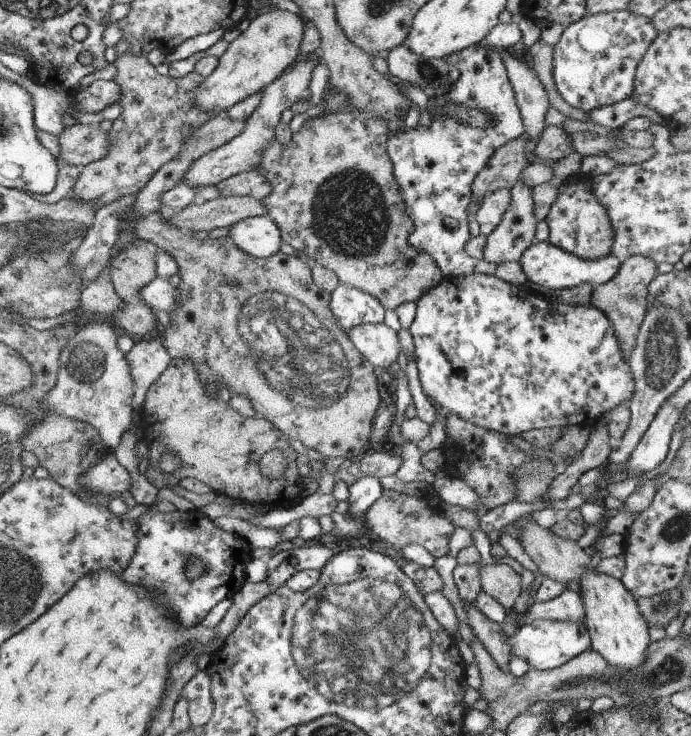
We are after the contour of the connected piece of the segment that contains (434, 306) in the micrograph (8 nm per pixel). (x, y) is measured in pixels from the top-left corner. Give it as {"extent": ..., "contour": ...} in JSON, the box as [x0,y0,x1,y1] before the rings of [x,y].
{"extent":[409,274,634,437],"contour":[[[469,274],[463,277],[444,279],[437,286],[423,294],[416,302],[414,320],[409,326],[409,334],[413,339],[413,354],[417,364],[419,382],[423,394],[429,396],[440,407],[445,407],[447,413],[455,413],[461,419],[494,431],[507,437],[520,437],[525,432],[534,429],[581,425],[593,427],[599,418],[607,411],[628,403],[634,394],[634,379],[632,378],[628,362],[622,358],[617,338],[608,319],[590,304],[567,305],[557,303],[548,296],[542,296],[525,287],[509,285],[492,275]]]}

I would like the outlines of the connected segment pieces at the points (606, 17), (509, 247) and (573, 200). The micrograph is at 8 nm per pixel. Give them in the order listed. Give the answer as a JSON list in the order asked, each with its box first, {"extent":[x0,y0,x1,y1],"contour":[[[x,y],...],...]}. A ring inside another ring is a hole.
[{"extent":[551,9,657,112],"contour":[[[626,9],[593,15],[586,14],[580,20],[565,27],[561,38],[552,48],[551,71],[557,93],[566,104],[583,112],[629,98],[637,64],[656,36],[657,32],[649,19],[630,14]]]},{"extent":[482,178,536,263],"contour":[[[519,178],[510,189],[510,204],[499,225],[486,237],[482,259],[487,263],[517,261],[532,244],[536,228],[532,188]]]},{"extent":[544,174,613,259],"contour":[[[578,174],[577,178],[572,176],[557,190],[556,200],[551,204],[544,219],[548,227],[547,242],[581,259],[597,259],[609,255],[613,237],[612,227],[604,208],[593,197],[590,180]]]}]

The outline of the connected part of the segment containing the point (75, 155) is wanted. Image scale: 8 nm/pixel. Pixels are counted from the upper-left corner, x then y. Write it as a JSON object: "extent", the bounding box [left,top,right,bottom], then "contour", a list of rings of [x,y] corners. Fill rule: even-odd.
{"extent":[57,123,110,168],"contour":[[[83,123],[63,128],[57,138],[60,151],[57,159],[77,168],[102,160],[110,146],[107,132]]]}

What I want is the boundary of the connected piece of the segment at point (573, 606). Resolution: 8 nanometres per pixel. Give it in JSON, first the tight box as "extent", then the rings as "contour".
{"extent":[520,589,584,624],"contour":[[[565,589],[560,596],[551,601],[535,601],[520,621],[529,622],[536,619],[583,624],[584,603],[579,594]]]}

